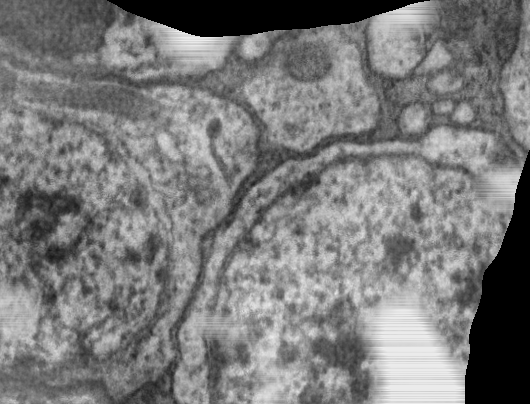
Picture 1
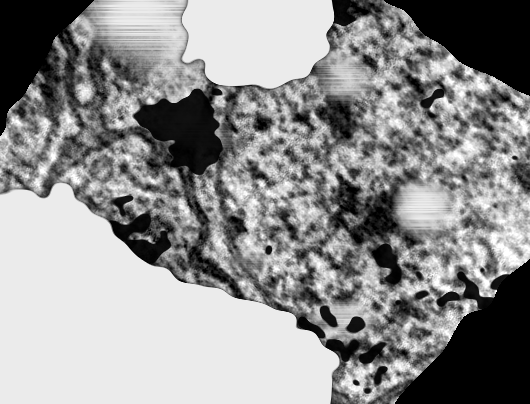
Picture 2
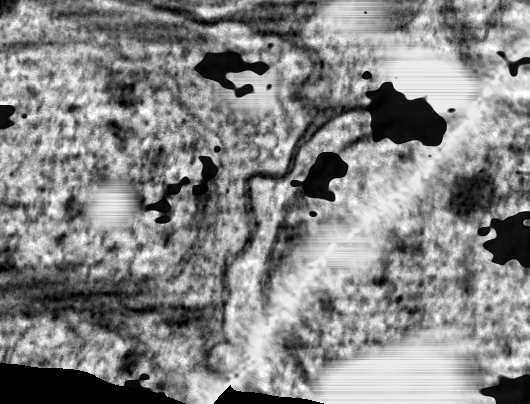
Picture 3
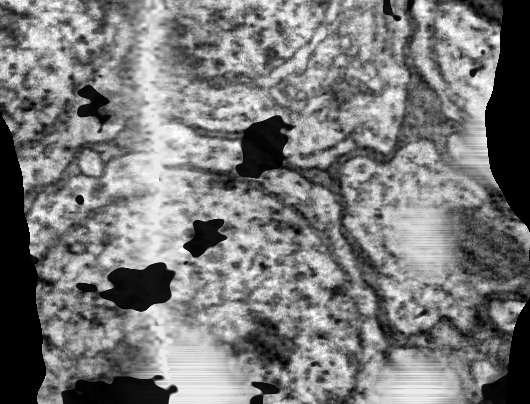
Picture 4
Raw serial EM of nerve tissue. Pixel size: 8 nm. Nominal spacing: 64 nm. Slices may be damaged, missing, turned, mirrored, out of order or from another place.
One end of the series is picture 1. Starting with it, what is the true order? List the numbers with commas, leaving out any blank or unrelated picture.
1, 2, 3, 4

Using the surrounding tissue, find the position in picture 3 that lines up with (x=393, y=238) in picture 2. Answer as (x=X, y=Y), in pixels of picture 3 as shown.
(x=405, y=312)

